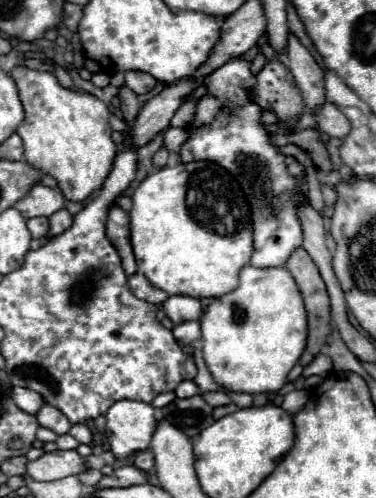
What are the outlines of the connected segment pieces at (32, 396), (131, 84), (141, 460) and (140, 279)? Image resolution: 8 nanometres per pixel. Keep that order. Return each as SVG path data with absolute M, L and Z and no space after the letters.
M16 386L12 390L12 398L28 414L36 414L40 410L40 406L44 404L44 400L42 400L40 394L36 394L36 392L28 390L28 388L20 388L20 386Z
M126 72L126 86L136 94L146 94L156 86L156 78L144 72Z
M142 450L142 452L134 454L132 460L134 460L134 466L140 468L142 472L150 472L154 468L154 456L150 450Z
M136 272L134 276L130 276L130 278L128 278L128 284L130 284L132 292L134 292L140 300L146 300L146 302L150 302L150 304L164 304L164 302L168 300L168 296L170 296L170 294L166 294L164 290L154 288L142 272Z

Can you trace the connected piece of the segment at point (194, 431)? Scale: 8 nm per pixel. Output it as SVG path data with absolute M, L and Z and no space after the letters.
M192 396L184 400L176 398L172 406L164 408L164 412L166 412L166 420L176 424L192 440L214 422L212 406L208 406L202 396Z

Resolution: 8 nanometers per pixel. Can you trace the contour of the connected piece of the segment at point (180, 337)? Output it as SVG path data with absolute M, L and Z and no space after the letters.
M182 322L172 328L172 334L178 344L192 344L200 338L200 322Z

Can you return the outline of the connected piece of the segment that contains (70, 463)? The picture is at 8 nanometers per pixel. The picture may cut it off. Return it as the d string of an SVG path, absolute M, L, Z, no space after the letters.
M56 450L26 464L26 474L34 480L60 480L84 470L84 458L76 450Z

